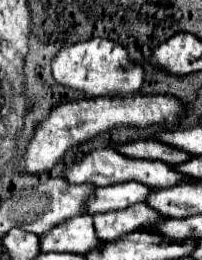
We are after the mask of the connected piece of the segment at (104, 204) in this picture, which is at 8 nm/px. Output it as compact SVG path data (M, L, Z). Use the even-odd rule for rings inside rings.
M134 181L98 187L92 203L88 205L88 213L94 215L94 213L126 209L134 203L144 203L150 193L152 193L152 187L142 185L142 183L134 183Z

